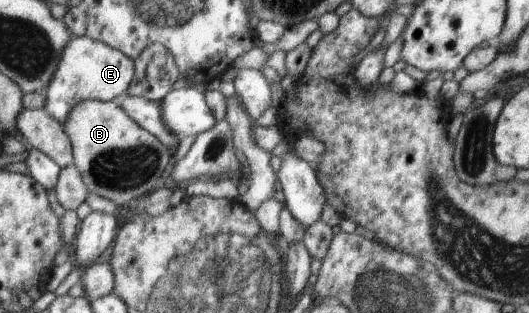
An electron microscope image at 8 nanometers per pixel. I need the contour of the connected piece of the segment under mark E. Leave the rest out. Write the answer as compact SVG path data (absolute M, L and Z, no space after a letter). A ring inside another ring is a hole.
M73 36L66 49L62 49L62 59L46 87L44 111L61 124L68 119L76 103L88 100L115 101L131 87L135 77L135 61L122 51L89 37Z

